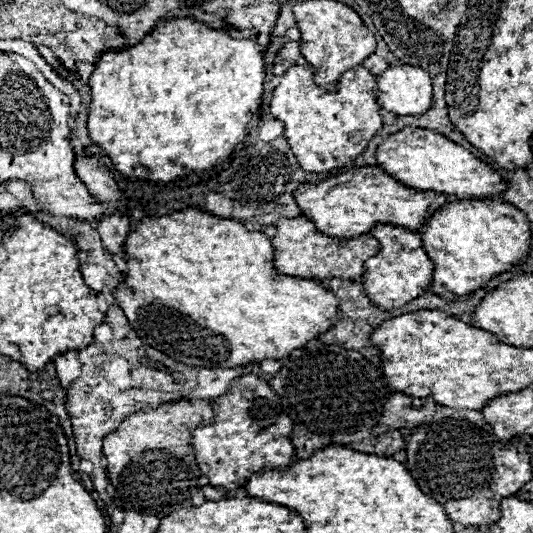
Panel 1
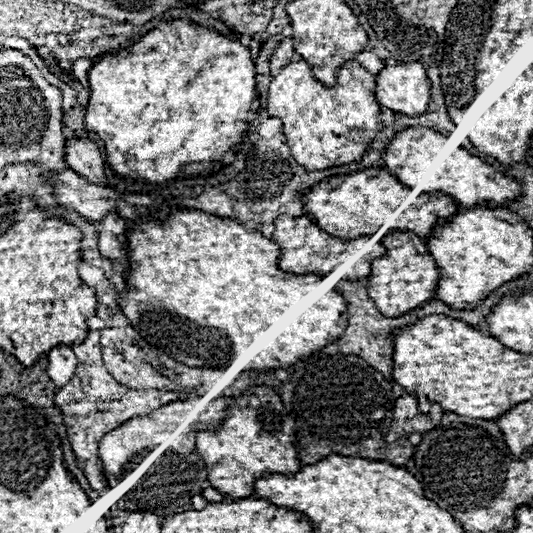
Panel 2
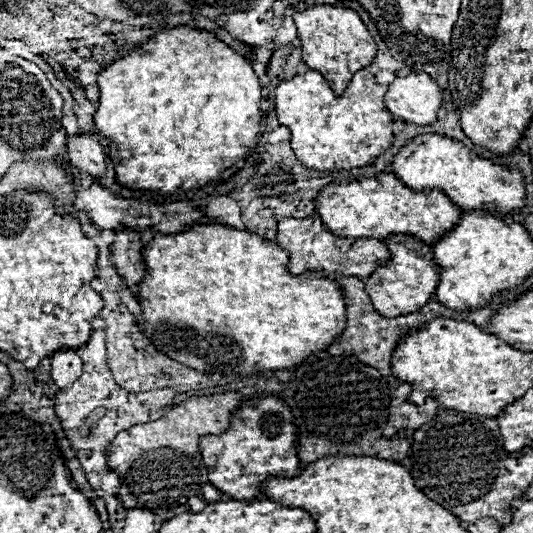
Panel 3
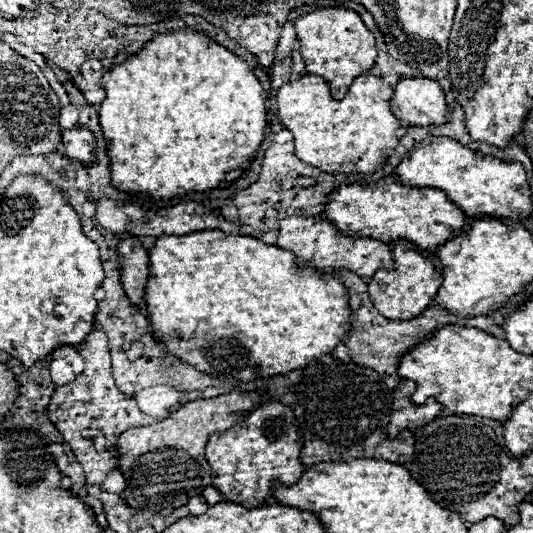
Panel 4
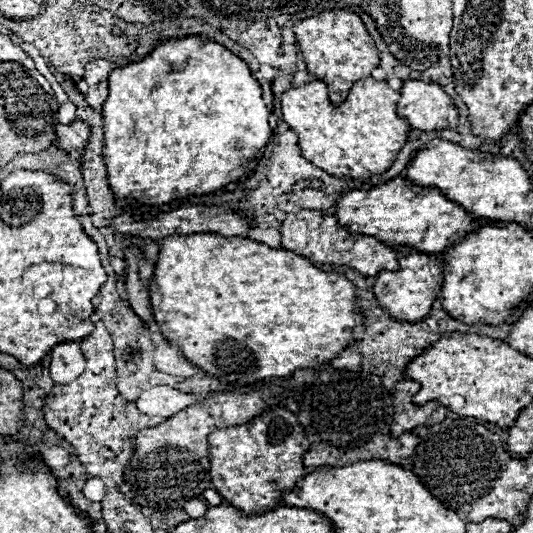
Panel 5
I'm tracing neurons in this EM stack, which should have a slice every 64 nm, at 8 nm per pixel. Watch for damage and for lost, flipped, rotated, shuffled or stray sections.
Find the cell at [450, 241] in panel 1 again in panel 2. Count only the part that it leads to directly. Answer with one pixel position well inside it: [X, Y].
[480, 248]

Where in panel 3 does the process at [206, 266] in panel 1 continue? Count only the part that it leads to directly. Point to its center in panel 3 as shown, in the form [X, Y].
[220, 299]

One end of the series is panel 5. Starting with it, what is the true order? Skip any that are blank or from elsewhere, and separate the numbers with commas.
5, 4, 3, 2, 1

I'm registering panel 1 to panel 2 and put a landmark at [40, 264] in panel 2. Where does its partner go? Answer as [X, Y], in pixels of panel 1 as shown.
[46, 269]

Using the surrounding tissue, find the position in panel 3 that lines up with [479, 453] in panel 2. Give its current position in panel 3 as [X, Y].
[471, 446]

